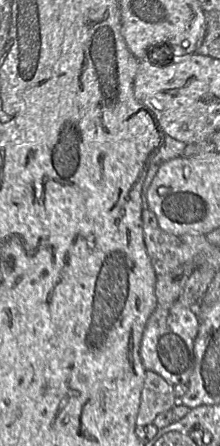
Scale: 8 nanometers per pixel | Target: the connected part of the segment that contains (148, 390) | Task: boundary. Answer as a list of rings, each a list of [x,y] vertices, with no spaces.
[[[145,370],[137,425],[153,424],[159,414],[171,409],[177,403],[179,403],[179,399],[174,393],[174,386],[155,372]]]

